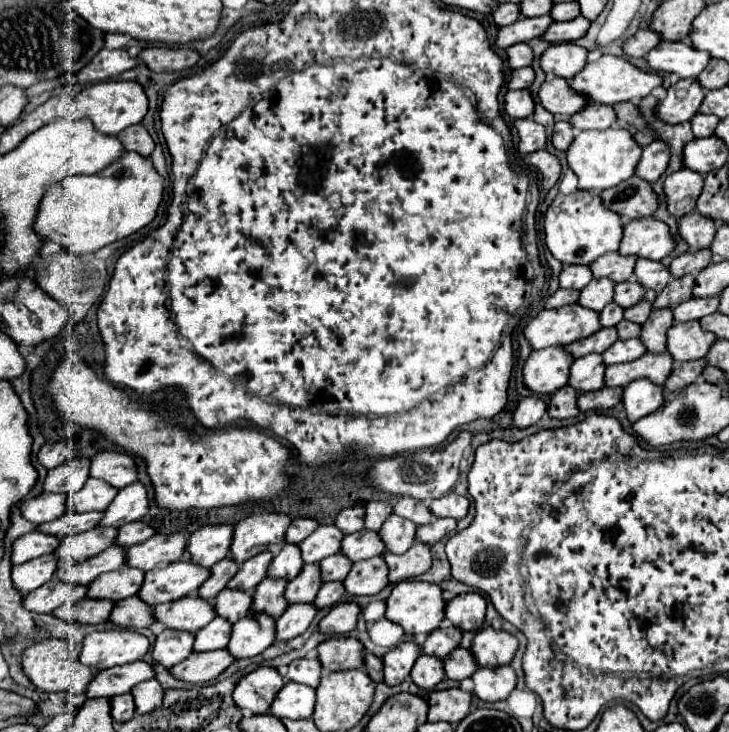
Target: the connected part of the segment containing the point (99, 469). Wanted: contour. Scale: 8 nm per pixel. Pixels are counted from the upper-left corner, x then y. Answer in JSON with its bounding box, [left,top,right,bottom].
[89,451,137,489]

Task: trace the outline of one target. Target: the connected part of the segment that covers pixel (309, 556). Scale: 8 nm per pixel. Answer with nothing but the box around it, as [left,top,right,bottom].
[299,525,343,563]

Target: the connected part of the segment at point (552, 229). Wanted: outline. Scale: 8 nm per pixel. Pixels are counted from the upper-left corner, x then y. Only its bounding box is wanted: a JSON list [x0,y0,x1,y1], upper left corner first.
[545,191,623,265]

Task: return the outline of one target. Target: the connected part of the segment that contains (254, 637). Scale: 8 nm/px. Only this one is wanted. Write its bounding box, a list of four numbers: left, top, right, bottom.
[225,611,275,659]

